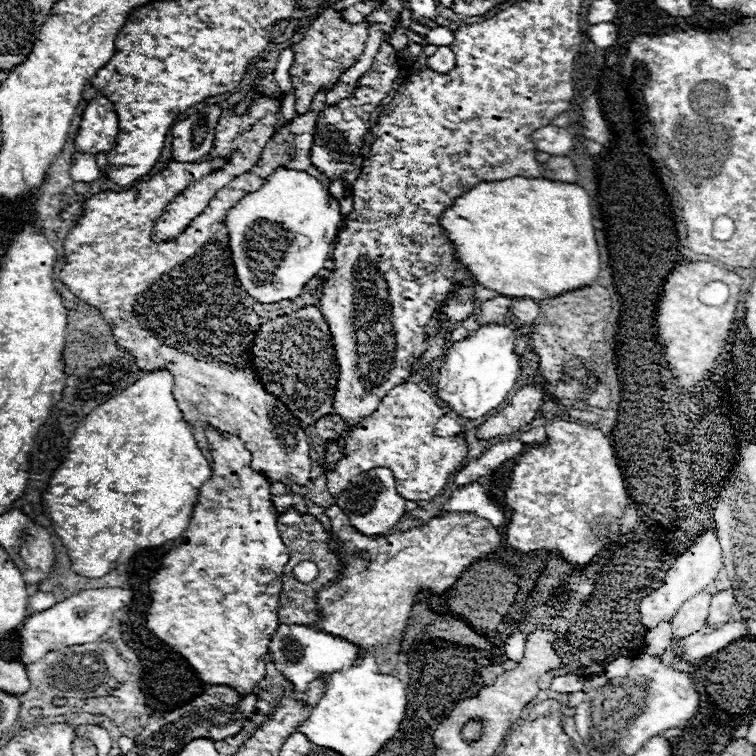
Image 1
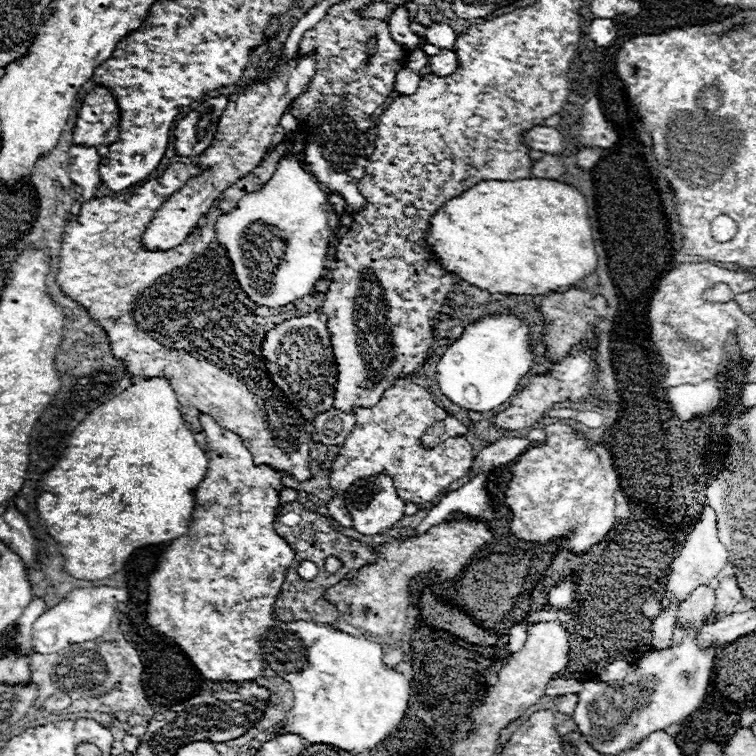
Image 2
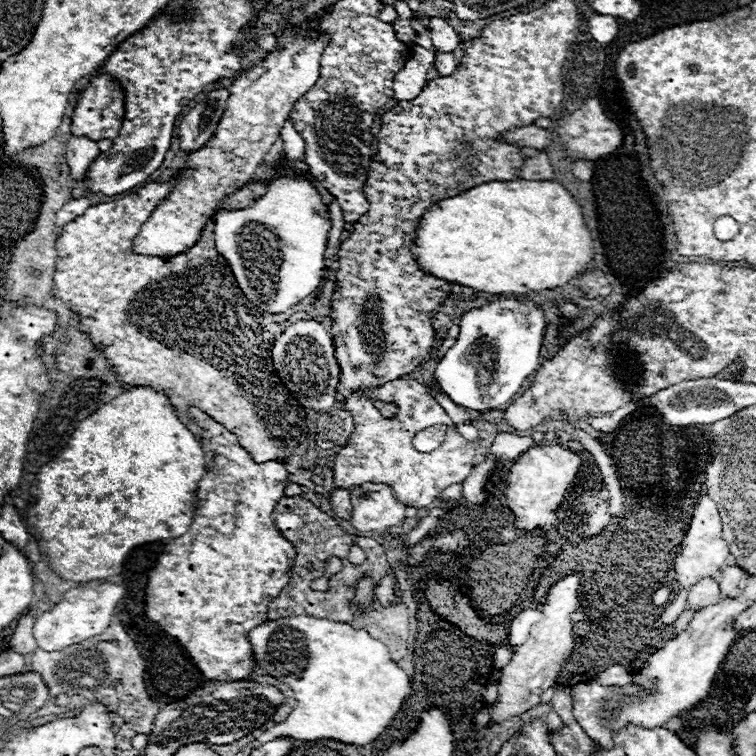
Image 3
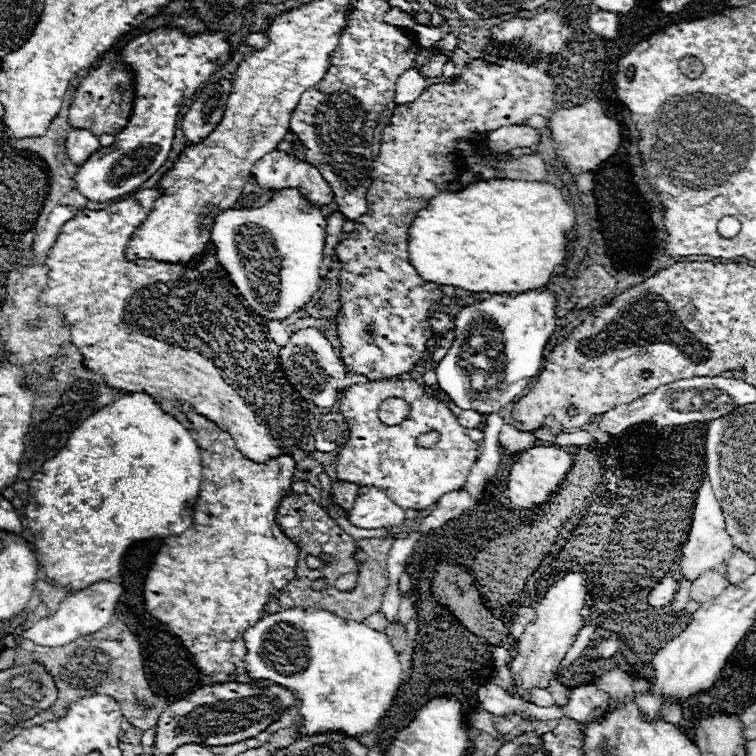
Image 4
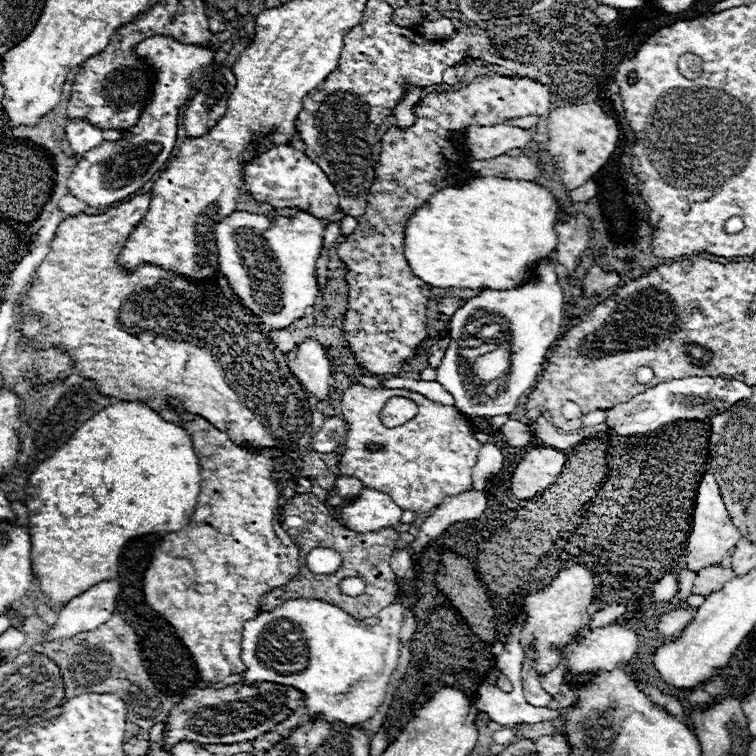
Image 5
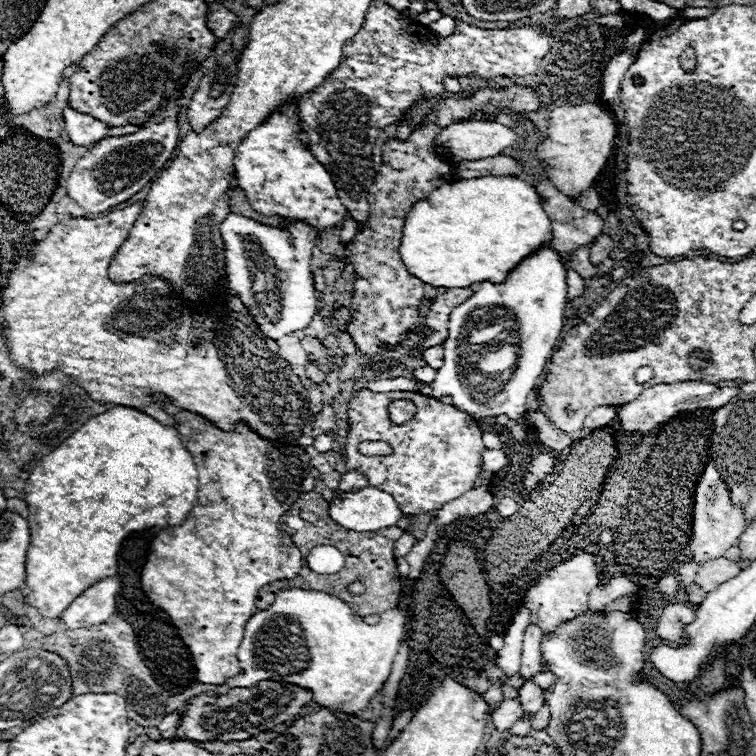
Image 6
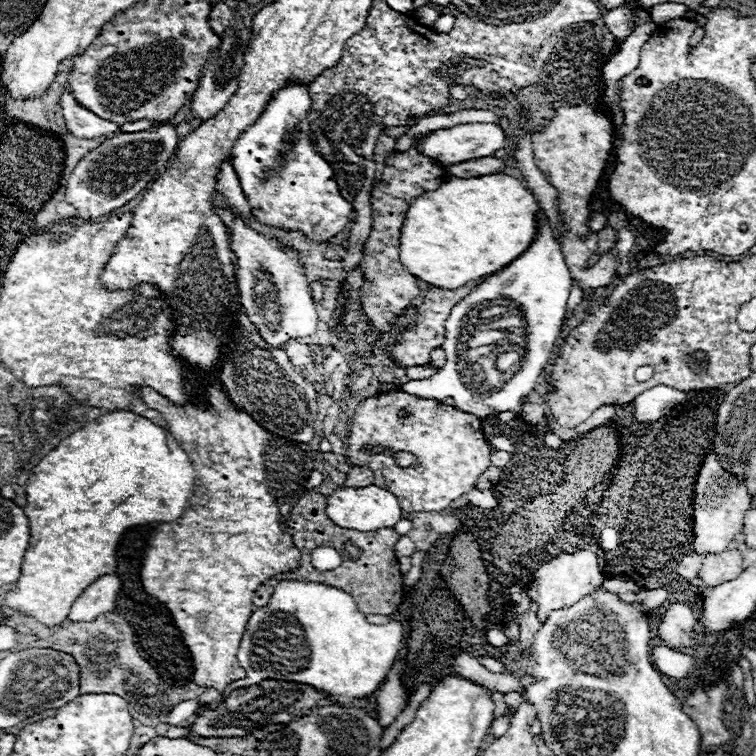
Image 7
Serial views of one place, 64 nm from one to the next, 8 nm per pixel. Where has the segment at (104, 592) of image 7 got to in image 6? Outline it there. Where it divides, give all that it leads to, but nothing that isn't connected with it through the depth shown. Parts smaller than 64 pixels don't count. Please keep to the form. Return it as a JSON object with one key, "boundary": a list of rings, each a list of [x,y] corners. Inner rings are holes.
{"boundary":[[[104,578],[82,592],[60,616],[68,630],[102,624],[115,612],[120,580]]]}

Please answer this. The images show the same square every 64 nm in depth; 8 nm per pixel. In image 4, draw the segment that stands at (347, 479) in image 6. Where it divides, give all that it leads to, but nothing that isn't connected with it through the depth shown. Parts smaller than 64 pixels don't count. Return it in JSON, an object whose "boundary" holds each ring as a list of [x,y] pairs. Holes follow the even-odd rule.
{"boundary":[[[334,482],[334,484],[332,484],[332,500],[334,500],[334,504],[336,504],[340,510],[348,512],[348,510],[352,508],[352,504],[354,504],[354,498],[356,498],[358,488],[360,488],[360,486],[356,486],[356,484]]]}

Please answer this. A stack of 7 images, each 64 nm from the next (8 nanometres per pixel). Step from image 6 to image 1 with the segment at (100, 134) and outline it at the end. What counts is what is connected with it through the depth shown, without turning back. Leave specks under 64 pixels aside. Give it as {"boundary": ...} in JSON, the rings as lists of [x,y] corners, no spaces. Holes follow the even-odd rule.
{"boundary":[[[76,152],[72,156],[72,168],[70,176],[74,182],[94,182],[100,178],[100,168],[96,164],[96,158],[92,154],[80,154]]]}

